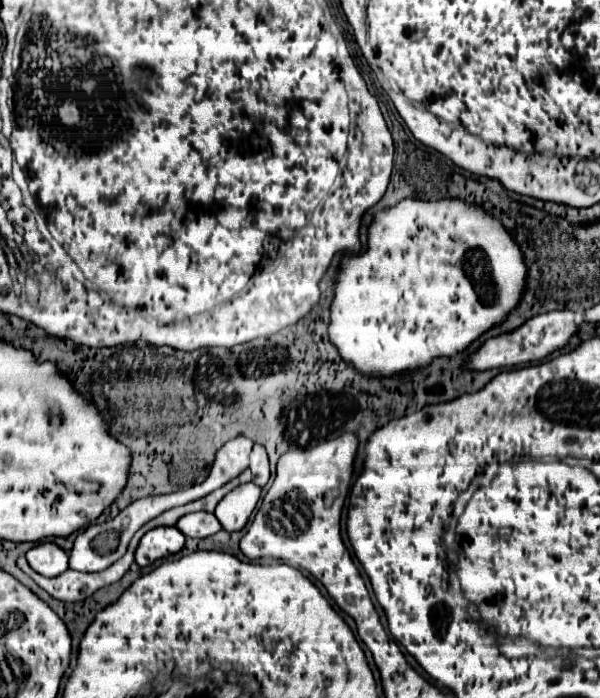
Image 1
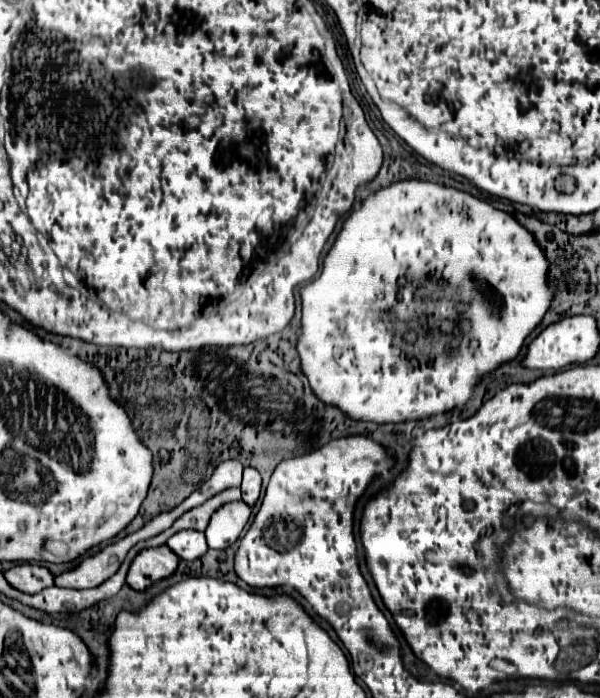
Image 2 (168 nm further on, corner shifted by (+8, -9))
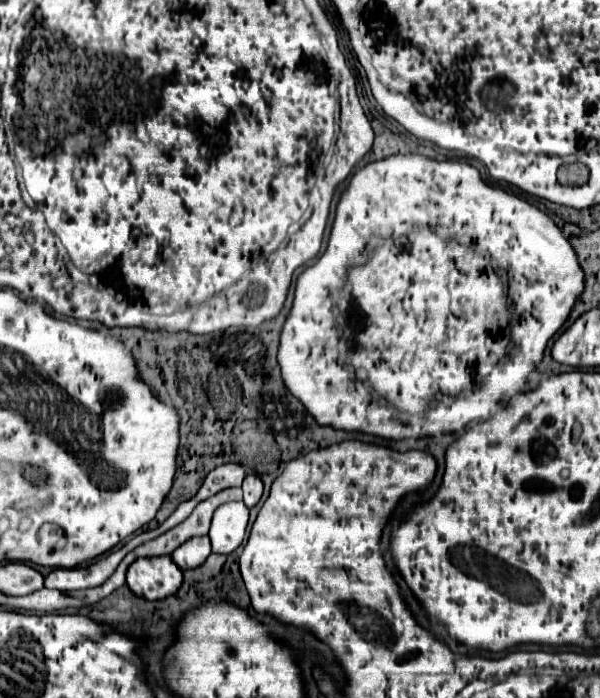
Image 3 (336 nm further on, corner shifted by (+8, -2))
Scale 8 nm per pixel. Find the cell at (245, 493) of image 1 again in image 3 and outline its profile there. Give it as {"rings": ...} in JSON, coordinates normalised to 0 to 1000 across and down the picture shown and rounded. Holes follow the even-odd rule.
{"rings":[[[405,719],[365,725],[355,736],[348,771],[358,794],[385,794],[405,779],[415,748],[415,728]]]}

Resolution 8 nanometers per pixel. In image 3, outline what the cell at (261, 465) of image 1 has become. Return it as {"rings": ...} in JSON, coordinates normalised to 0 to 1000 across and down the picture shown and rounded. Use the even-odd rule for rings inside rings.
{"rings":[[[412,679],[405,691],[405,705],[408,705],[408,716],[405,716],[408,725],[422,728],[438,711],[438,691],[425,679]]]}

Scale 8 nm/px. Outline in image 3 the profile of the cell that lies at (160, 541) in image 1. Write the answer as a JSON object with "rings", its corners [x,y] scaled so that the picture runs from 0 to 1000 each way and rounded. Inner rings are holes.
{"rings":[[[282,797],[232,799],[212,817],[215,845],[242,860],[272,860],[288,854],[305,834],[305,819]]]}

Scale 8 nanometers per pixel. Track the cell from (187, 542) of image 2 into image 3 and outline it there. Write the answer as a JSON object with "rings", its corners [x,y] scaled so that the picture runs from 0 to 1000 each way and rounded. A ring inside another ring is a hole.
{"rings":[[[345,768],[335,771],[322,771],[308,779],[302,779],[288,794],[285,802],[302,814],[302,817],[315,817],[315,814],[332,814],[352,794],[352,779]]]}

